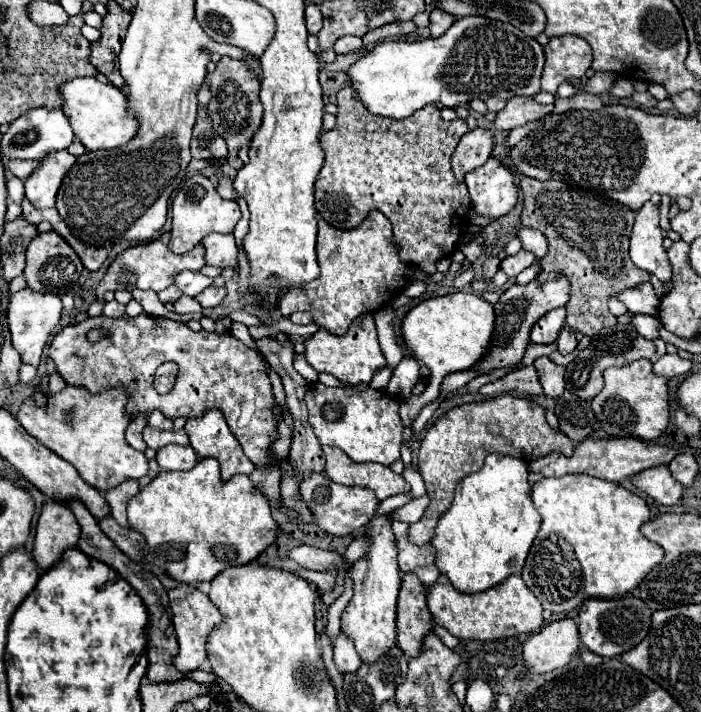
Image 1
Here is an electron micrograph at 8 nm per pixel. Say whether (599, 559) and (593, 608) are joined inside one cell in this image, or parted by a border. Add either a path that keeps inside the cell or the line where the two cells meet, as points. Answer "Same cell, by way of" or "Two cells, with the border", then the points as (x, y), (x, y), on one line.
Two cells, with the border (579, 608), (583, 605), (583, 600), (588, 600), (589, 598), (615, 599), (622, 598), (623, 596), (628, 595)

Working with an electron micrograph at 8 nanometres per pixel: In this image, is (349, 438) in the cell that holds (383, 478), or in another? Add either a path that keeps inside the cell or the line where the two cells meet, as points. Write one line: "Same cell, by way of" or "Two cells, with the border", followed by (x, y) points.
Two cells, with the border (323, 446), (339, 447), (356, 463), (376, 462), (390, 466)

